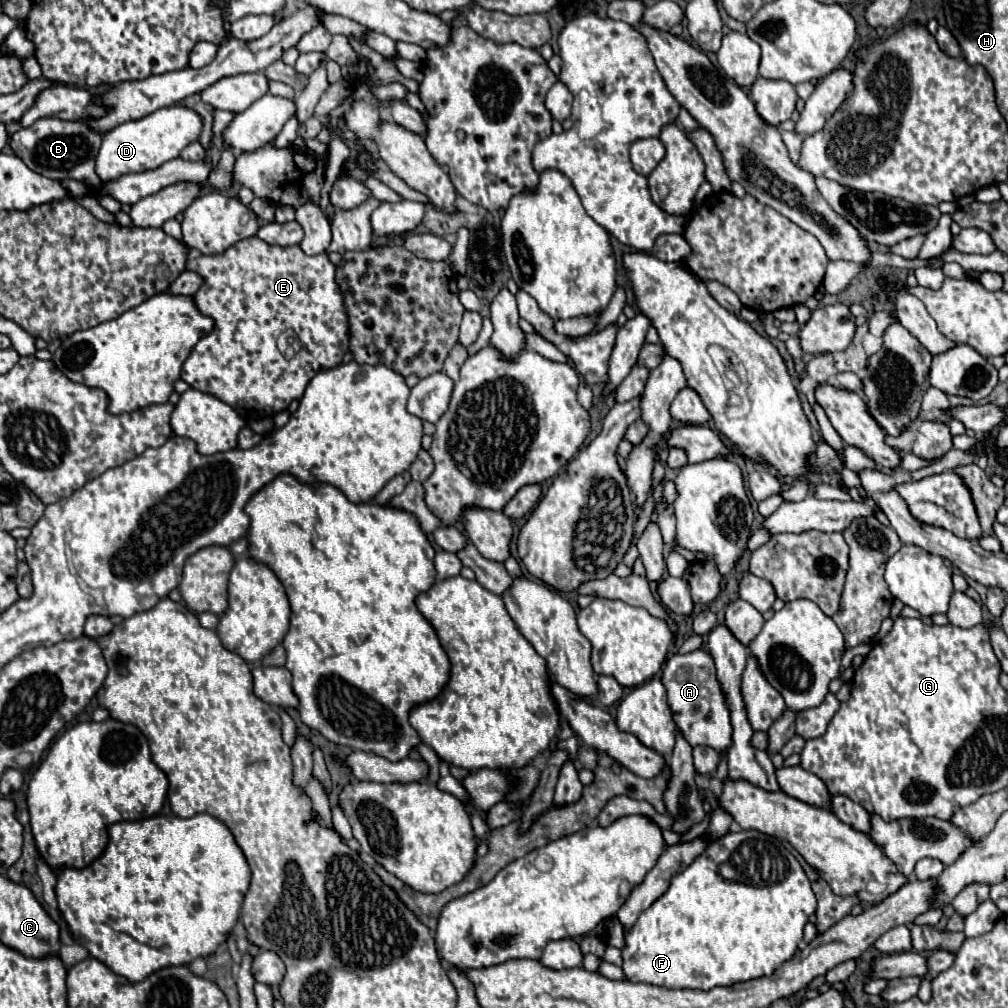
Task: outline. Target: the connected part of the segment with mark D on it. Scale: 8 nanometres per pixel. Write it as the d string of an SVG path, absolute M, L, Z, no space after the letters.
M182 106L158 108L156 112L140 118L140 120L124 122L124 124L112 128L108 134L104 134L102 148L98 152L98 162L96 162L96 174L100 176L102 182L112 182L112 180L120 178L122 174L146 172L146 170L158 168L164 162L178 158L182 148L186 148L190 142L198 140L200 130L202 130L200 116Z

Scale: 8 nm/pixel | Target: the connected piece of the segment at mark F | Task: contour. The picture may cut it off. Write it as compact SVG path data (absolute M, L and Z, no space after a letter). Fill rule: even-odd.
M742 830L728 832L712 842L702 856L672 878L666 894L644 910L636 924L624 932L626 946L622 948L622 970L630 982L646 982L678 990L698 988L706 992L716 986L732 986L734 982L770 976L780 964L794 956L802 940L804 924L816 910L814 892L800 862L792 854L780 854L782 858L776 860L770 874L764 874L762 868L754 868L754 838L754 830ZM724 862L732 862L740 870L740 880L726 880L718 872Z

